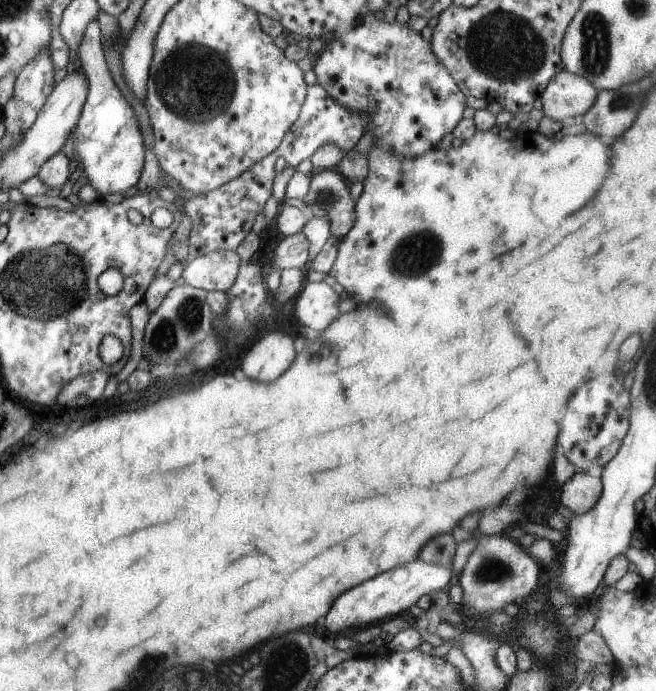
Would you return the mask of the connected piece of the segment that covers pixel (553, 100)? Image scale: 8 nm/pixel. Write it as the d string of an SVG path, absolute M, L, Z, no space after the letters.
M562 70L552 76L540 98L545 116L561 121L584 115L598 93L586 78Z

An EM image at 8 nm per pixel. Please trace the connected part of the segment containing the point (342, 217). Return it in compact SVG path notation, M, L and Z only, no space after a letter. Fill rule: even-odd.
M335 169L322 170L314 175L303 201L310 206L315 217L330 221L331 236L343 237L357 217L350 184Z

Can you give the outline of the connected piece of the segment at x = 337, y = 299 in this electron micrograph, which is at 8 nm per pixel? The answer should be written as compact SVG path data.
M305 282L296 300L295 315L299 322L314 330L324 330L339 314L343 293L325 283Z

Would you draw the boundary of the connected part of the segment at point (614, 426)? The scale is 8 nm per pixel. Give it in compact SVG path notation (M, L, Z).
M600 375L580 385L566 404L562 430L556 450L574 464L577 470L588 471L592 466L606 466L616 456L628 432L631 415L631 394L624 390L622 380L610 375Z

